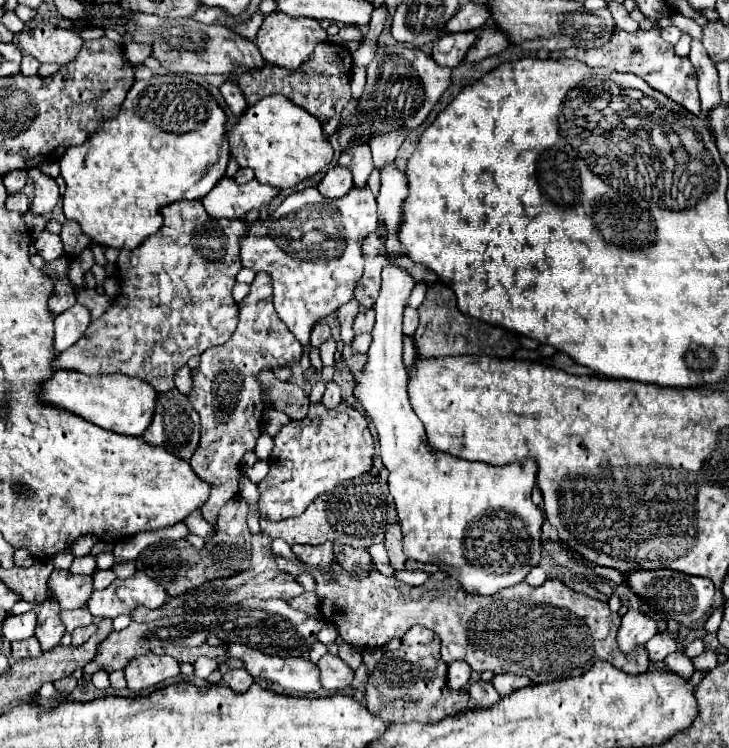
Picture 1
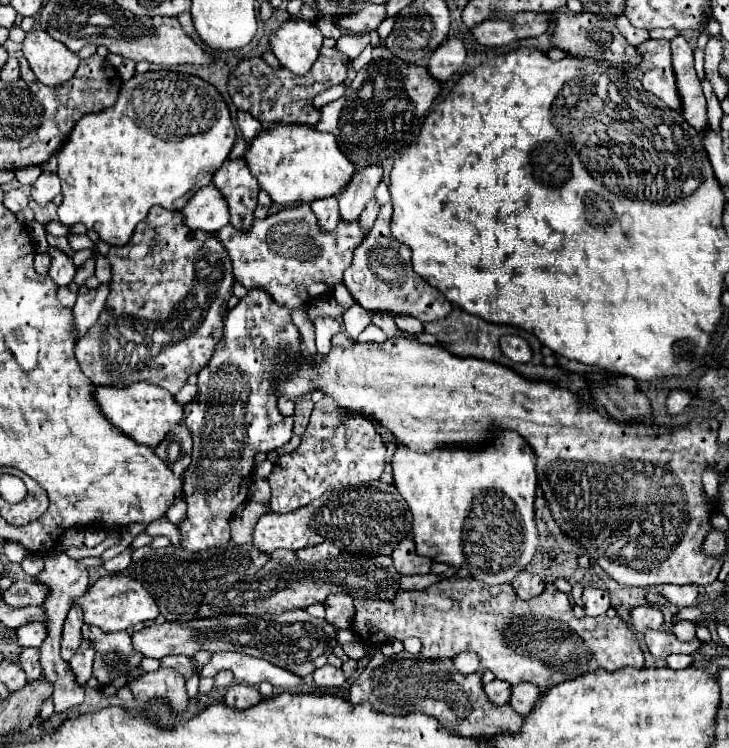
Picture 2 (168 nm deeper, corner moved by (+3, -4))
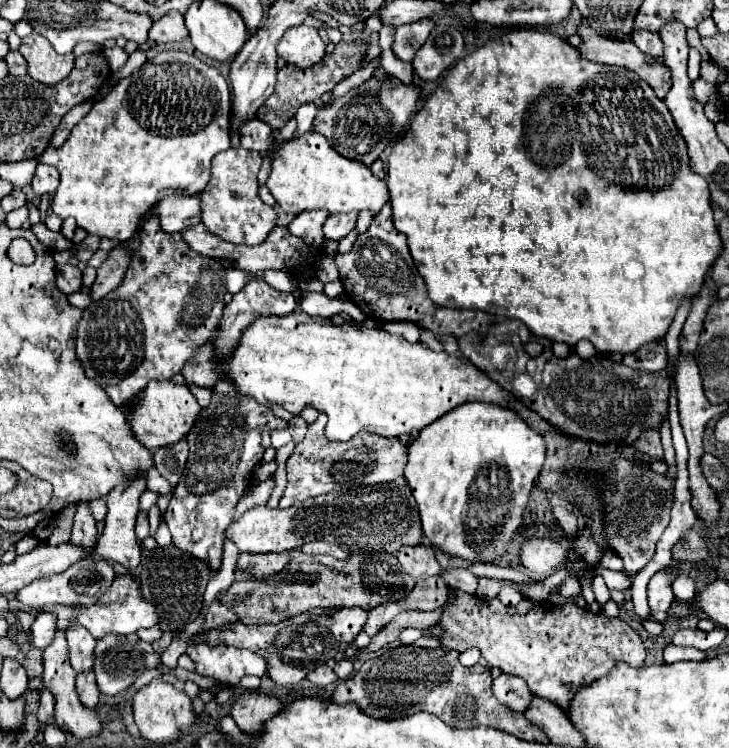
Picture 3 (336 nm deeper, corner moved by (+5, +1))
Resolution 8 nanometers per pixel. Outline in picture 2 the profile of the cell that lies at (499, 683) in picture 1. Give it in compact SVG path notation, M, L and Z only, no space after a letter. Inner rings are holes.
M533 683L513 685L513 689L511 689L511 707L521 717L527 717L533 711L539 697L541 697L541 689L537 689Z

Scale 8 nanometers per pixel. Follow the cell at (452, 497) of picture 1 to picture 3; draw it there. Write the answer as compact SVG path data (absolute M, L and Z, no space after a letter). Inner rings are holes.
M469 402L441 416L407 448L405 480L419 508L423 536L441 552L469 562L501 560L525 524L525 508L543 460L543 438L511 408Z

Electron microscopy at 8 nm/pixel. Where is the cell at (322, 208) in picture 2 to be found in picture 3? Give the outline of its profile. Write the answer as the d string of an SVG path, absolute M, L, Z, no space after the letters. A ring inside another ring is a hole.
M301 212L287 226L291 234L303 238L307 244L319 246L323 242L323 224L329 218L329 212Z

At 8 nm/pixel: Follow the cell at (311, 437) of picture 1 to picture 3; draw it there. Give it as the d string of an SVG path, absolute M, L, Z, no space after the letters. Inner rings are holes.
M319 414L319 418L309 424L307 436L303 442L295 446L295 452L285 464L287 470L287 488L279 502L279 508L287 508L295 502L315 498L319 494L327 494L331 490L347 490L351 486L373 486L381 482L393 482L403 476L403 464L407 462L407 448L399 438L381 438L373 432L359 432L349 442L333 442L325 436L327 416Z

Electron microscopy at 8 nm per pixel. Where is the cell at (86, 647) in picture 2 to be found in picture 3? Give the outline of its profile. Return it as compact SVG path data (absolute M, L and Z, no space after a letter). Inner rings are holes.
M89 670L89 672L79 672L77 674L77 692L79 692L79 698L85 706L93 708L97 706L99 702L99 688L95 684L95 674Z

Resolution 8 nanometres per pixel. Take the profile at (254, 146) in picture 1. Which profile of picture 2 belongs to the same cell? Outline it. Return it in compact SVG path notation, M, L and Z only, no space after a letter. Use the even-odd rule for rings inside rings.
M271 125L259 133L245 153L249 171L257 177L259 187L269 193L271 201L279 207L297 207L317 199L337 197L349 185L355 167L347 161L337 147L331 133L319 133L309 125Z

